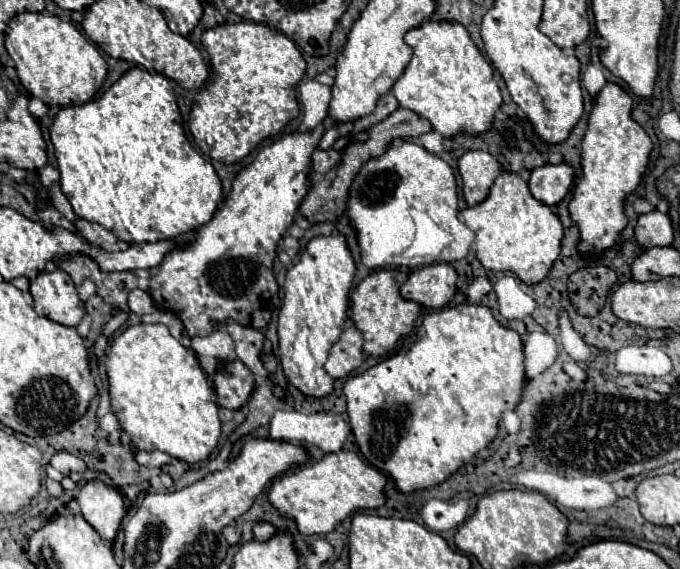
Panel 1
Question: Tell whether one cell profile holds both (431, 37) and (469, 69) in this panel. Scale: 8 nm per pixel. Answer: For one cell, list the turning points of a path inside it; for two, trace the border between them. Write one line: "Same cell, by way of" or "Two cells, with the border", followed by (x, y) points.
Same cell, by way of (461, 50), (463, 60), (469, 65)

